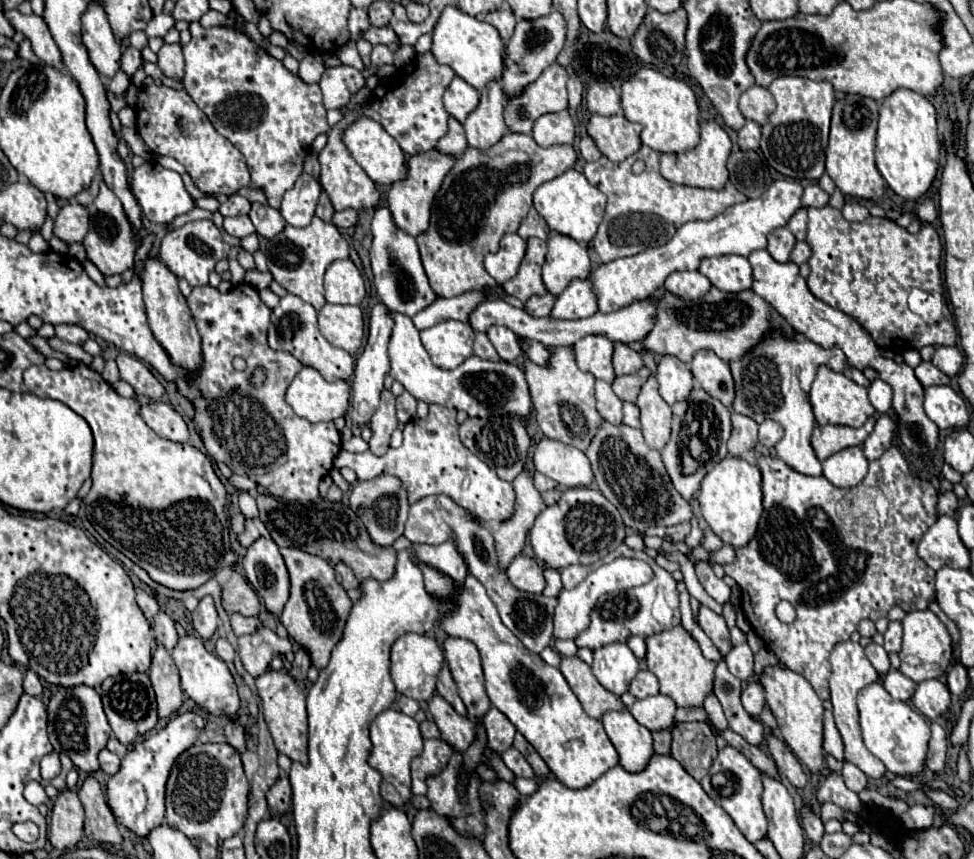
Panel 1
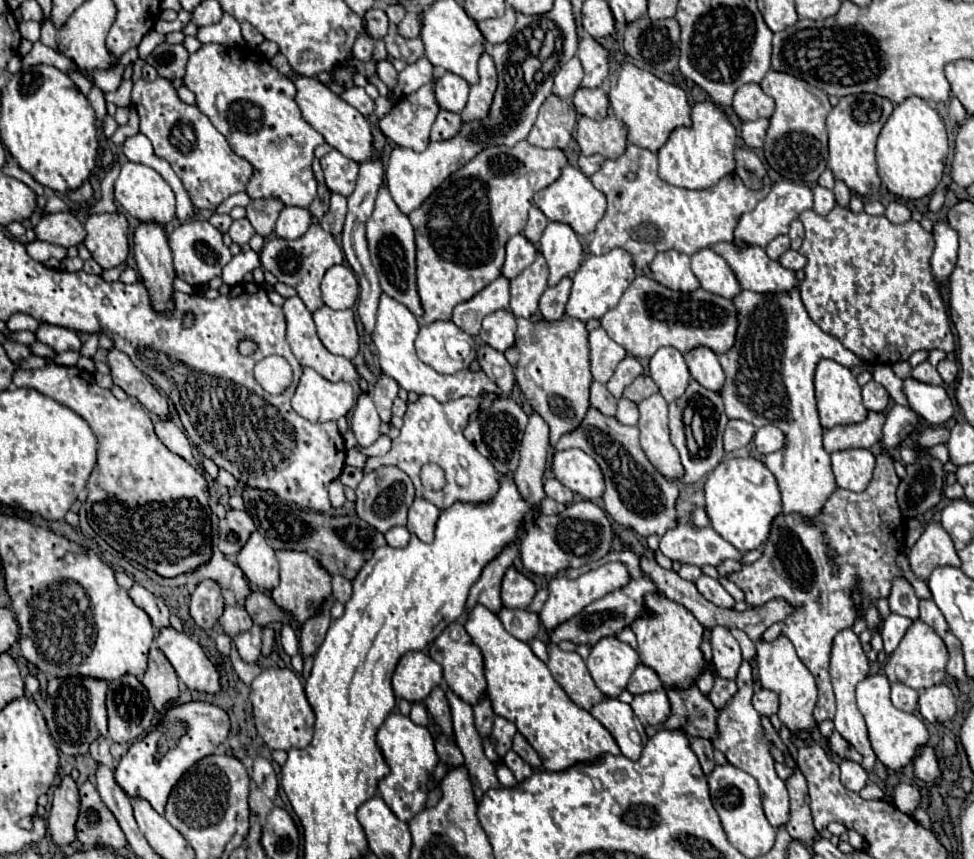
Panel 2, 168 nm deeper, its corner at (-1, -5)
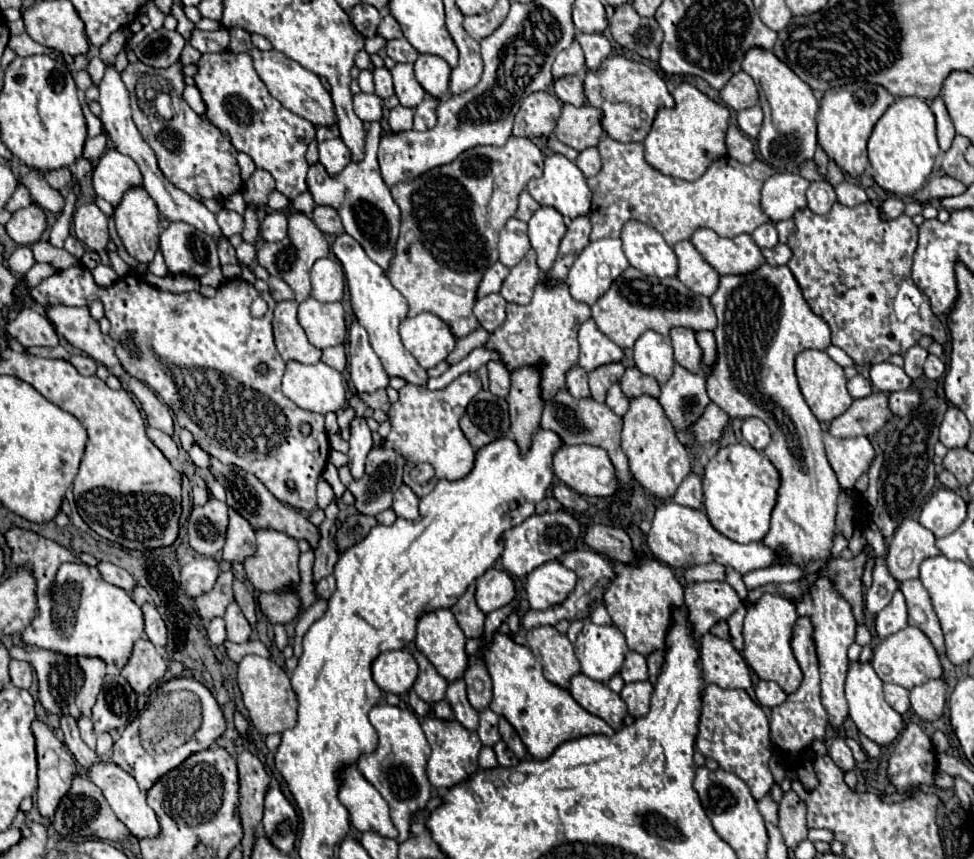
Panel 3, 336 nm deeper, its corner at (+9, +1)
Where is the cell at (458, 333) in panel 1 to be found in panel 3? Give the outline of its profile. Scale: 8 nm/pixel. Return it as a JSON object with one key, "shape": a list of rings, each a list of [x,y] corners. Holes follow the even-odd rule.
{"shape":[[[421,312],[413,318],[405,318],[399,334],[405,348],[417,358],[417,362],[425,370],[445,360],[457,344],[451,326],[431,312]]]}

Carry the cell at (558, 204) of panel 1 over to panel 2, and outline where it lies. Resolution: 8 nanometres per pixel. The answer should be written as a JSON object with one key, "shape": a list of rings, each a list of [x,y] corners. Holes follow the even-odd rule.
{"shape":[[[567,164],[561,168],[561,176],[547,188],[539,190],[535,194],[535,204],[543,210],[543,214],[553,222],[565,222],[569,224],[579,236],[587,236],[595,230],[597,222],[603,218],[607,202],[605,194],[601,194],[593,182],[575,166]]]}

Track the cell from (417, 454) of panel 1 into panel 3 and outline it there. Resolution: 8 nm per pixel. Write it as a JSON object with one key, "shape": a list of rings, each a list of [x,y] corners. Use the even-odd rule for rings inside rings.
{"shape":[[[469,372],[469,374],[463,374],[457,380],[453,380],[443,390],[429,390],[427,386],[405,384],[399,390],[399,400],[391,404],[391,408],[387,412],[389,422],[391,422],[391,432],[387,436],[385,446],[389,450],[395,450],[399,456],[405,458],[403,482],[419,498],[427,496],[441,478],[445,478],[445,480],[461,480],[475,466],[475,448],[463,436],[463,432],[459,428],[459,418],[463,416],[467,404],[473,400],[473,396],[479,390],[481,390],[479,376],[475,372]],[[419,462],[429,462],[435,468],[435,478],[431,482],[423,484],[423,486],[415,484],[409,478],[409,470]]]}

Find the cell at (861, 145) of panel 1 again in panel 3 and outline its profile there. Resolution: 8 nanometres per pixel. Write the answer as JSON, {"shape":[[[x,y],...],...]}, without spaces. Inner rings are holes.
{"shape":[[[847,84],[841,88],[831,88],[823,94],[821,108],[817,114],[817,140],[819,146],[827,152],[847,178],[859,178],[867,168],[867,138],[881,114],[893,104],[893,96],[879,84]],[[865,148],[865,150],[863,150]],[[865,152],[865,154],[863,154]]]}

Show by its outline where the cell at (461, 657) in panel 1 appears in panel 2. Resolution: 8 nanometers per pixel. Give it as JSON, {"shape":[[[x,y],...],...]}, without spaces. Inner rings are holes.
{"shape":[[[453,622],[449,624],[431,644],[429,648],[429,656],[443,668],[443,680],[447,682],[447,686],[465,702],[469,702],[471,706],[475,706],[479,700],[483,700],[485,696],[485,676],[483,676],[483,654],[481,650],[473,644],[473,640],[469,638],[465,626],[461,622]],[[451,628],[455,628],[459,632],[459,640],[451,640],[449,632]]]}

